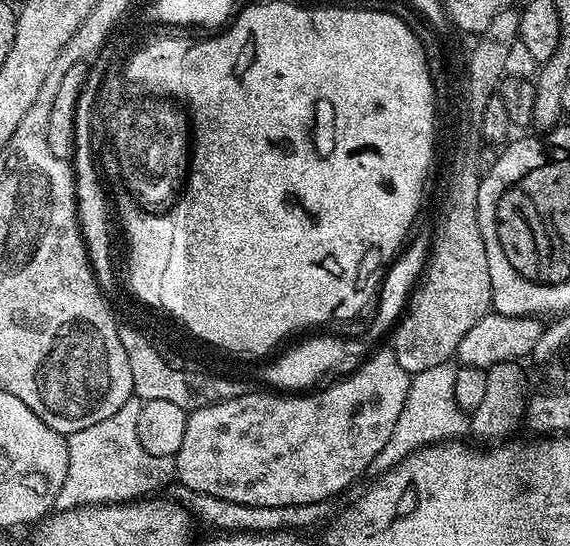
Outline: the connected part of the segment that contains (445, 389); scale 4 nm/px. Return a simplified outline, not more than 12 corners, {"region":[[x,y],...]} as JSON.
{"region":[[450,362],[411,376],[405,409],[369,471],[466,436]]}

